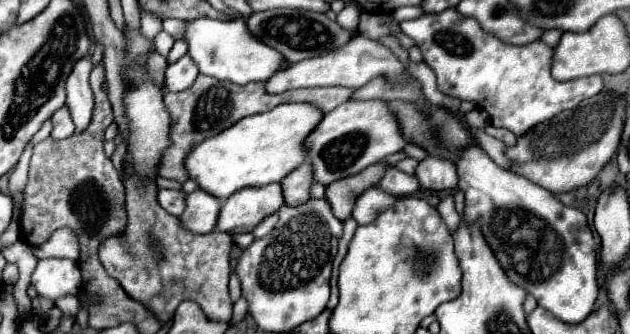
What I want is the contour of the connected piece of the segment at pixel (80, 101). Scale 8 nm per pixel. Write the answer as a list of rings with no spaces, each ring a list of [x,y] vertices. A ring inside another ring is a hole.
[[[83,57],[81,61],[77,61],[77,65],[73,67],[73,71],[67,79],[67,103],[65,105],[71,111],[71,119],[75,123],[75,133],[83,133],[93,117],[95,99],[93,99],[93,91],[89,87],[91,67],[93,67],[91,59]]]

